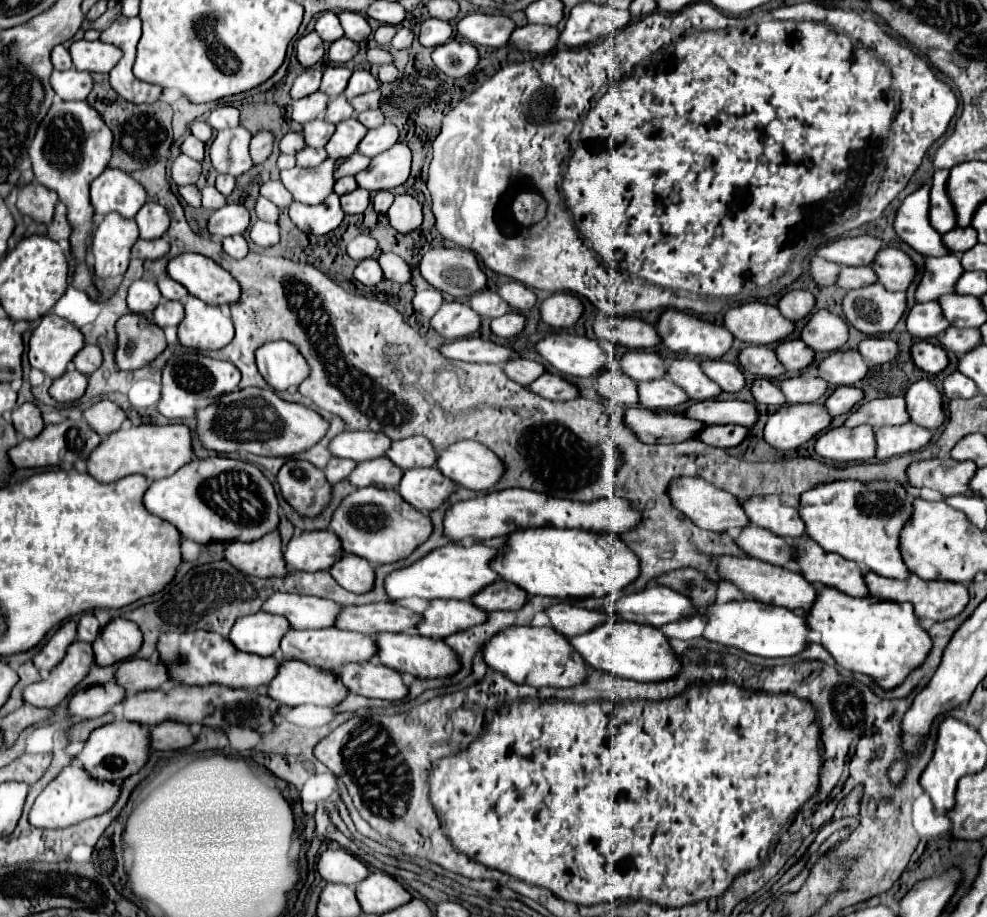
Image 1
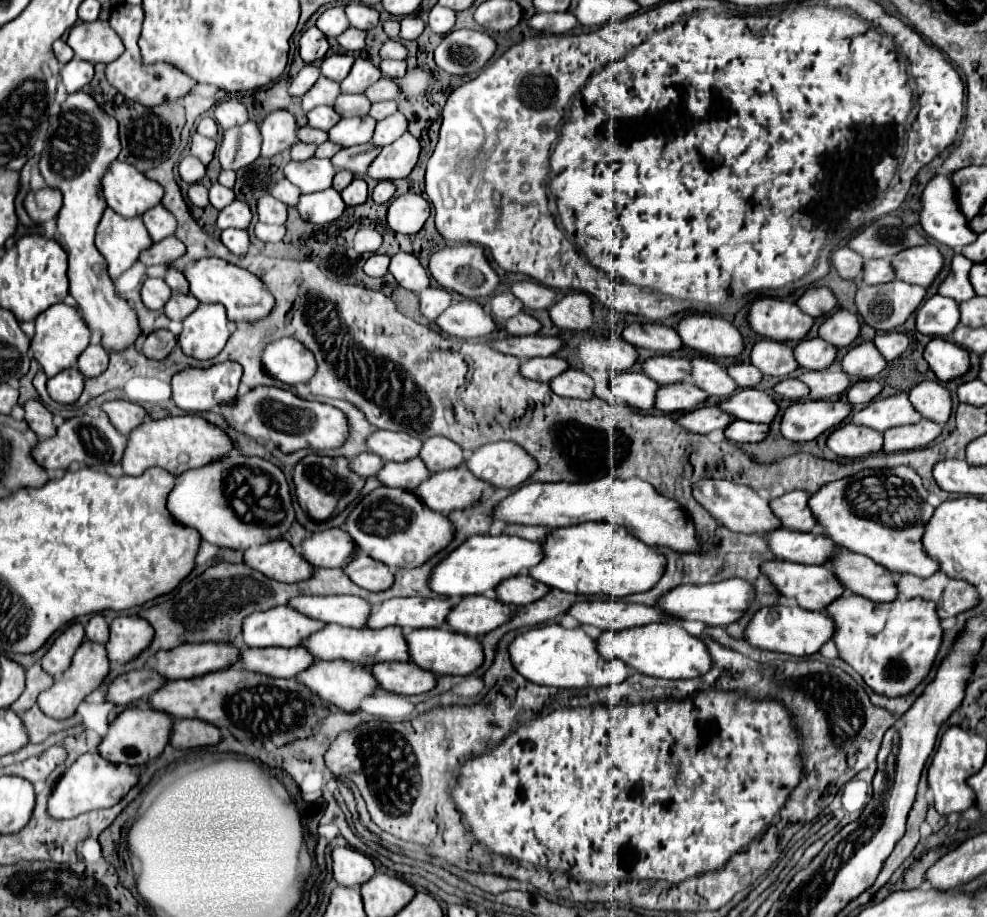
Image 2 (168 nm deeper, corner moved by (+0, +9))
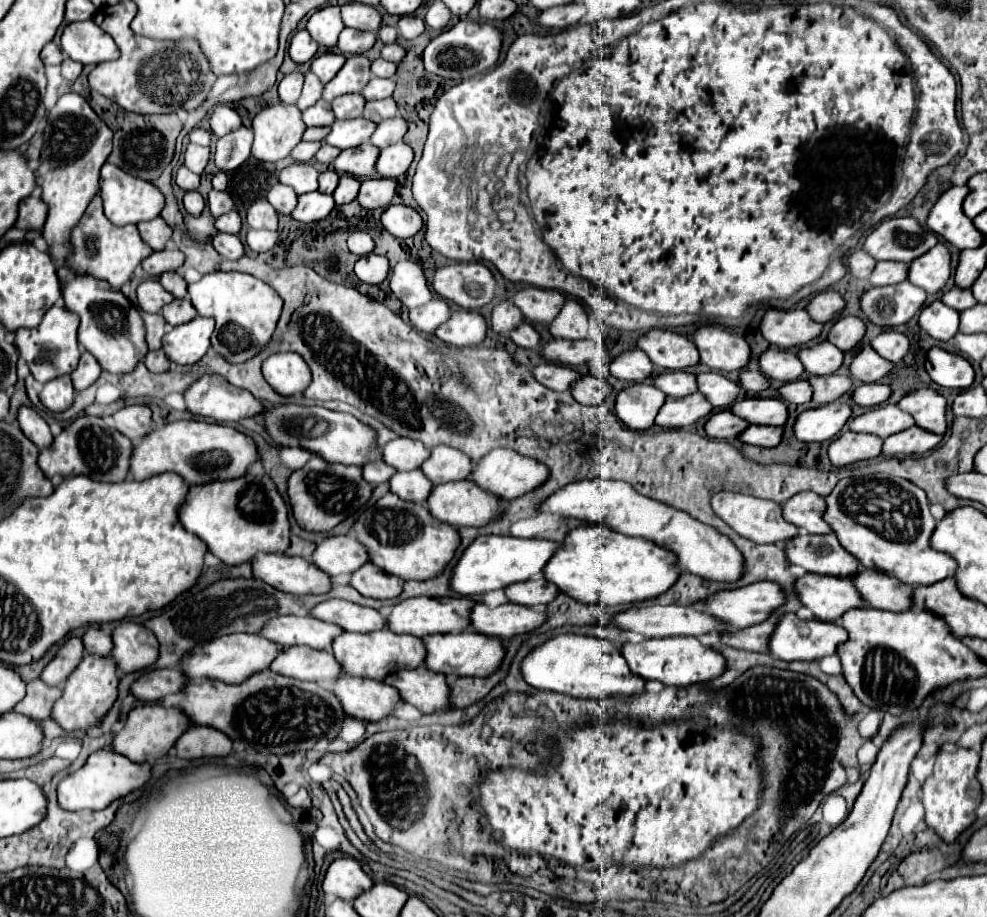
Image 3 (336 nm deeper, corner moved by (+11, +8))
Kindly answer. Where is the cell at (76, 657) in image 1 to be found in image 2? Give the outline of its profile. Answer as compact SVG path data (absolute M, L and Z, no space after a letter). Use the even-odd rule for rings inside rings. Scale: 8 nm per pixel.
M84 639L84 641L80 643L80 647L76 649L70 667L62 673L62 677L60 677L60 679L54 679L54 685L48 687L48 689L44 689L44 691L38 695L38 707L40 707L46 715L50 715L50 717L54 717L54 719L70 717L70 715L76 711L76 707L80 705L80 701L82 701L94 687L98 687L98 685L102 683L102 679L106 677L108 669L110 669L110 665L108 665L108 657L106 657L104 645Z

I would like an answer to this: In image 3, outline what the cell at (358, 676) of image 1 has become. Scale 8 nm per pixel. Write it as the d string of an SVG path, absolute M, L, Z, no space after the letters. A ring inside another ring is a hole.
M427 666L415 670L401 670L387 676L387 684L401 692L401 698L423 714L433 714L439 710L451 710L451 688L445 674L437 674Z

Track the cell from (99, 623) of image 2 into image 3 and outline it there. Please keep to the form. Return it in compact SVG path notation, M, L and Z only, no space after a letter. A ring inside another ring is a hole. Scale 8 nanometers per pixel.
M91 626L85 632L83 644L89 654L97 654L97 656L111 656L111 650L113 650L113 638L97 626Z

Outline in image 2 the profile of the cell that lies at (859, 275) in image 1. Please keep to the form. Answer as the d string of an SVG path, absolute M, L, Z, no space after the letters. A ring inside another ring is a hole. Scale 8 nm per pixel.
M870 259L862 267L862 281L866 285L878 285L878 283L888 283L894 279L890 259Z

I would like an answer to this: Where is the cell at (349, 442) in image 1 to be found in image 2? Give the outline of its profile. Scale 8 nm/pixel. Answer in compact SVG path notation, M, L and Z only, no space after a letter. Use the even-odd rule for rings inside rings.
M374 431L366 439L368 451L380 455L384 461L406 461L418 455L422 441L406 433L396 431Z

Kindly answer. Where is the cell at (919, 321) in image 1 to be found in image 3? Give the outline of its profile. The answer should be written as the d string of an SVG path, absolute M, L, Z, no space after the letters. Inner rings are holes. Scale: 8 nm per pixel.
M935 300L927 308L923 308L919 326L935 340L951 340L955 332L959 332L959 312L947 308L941 300Z

